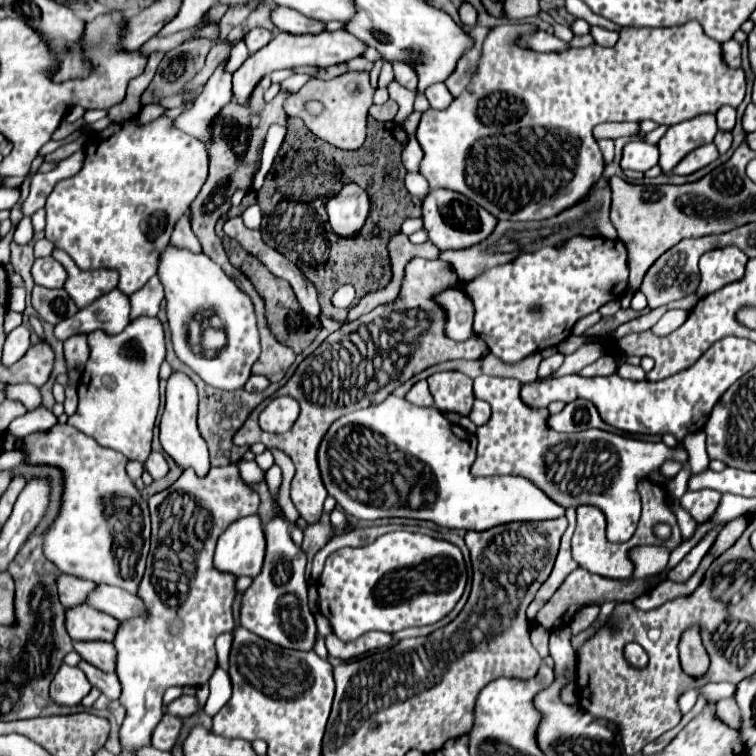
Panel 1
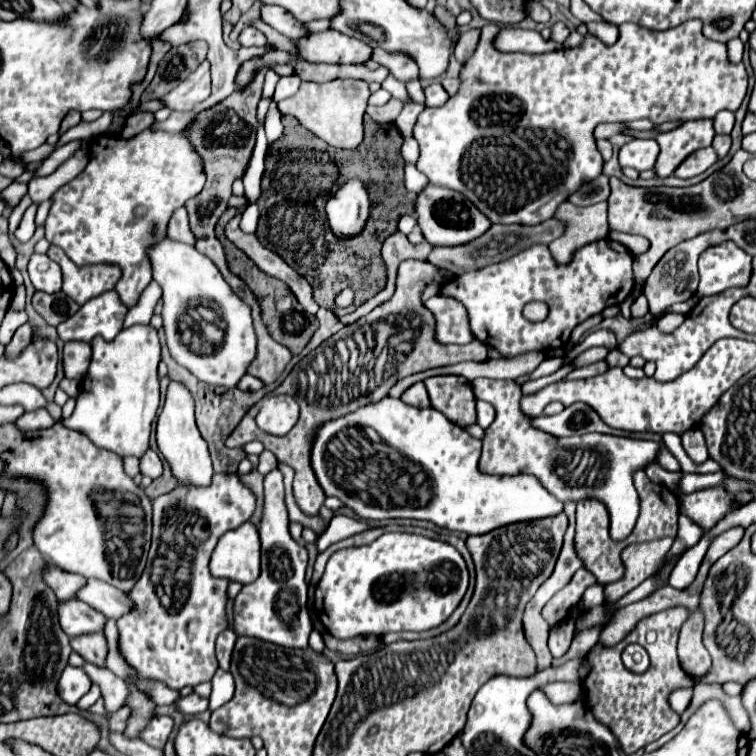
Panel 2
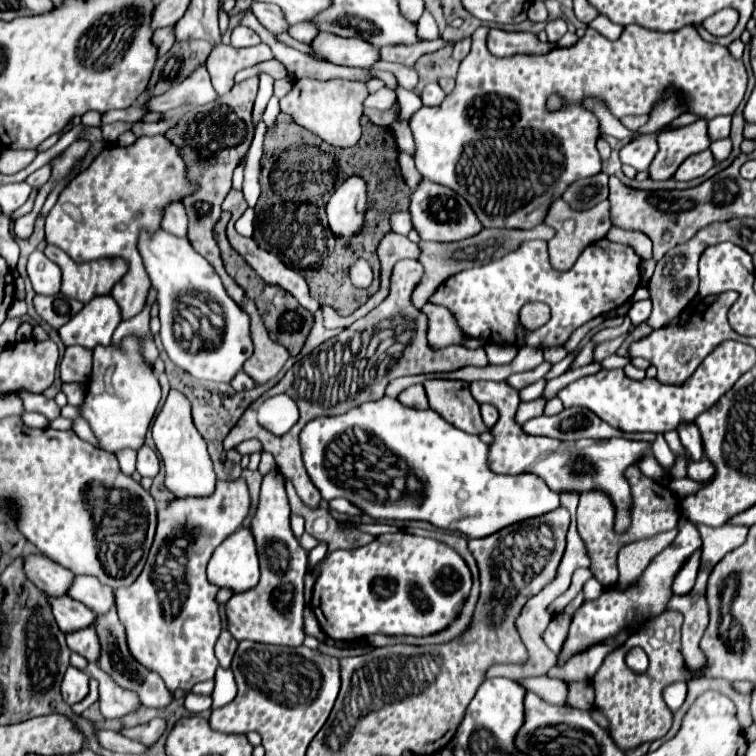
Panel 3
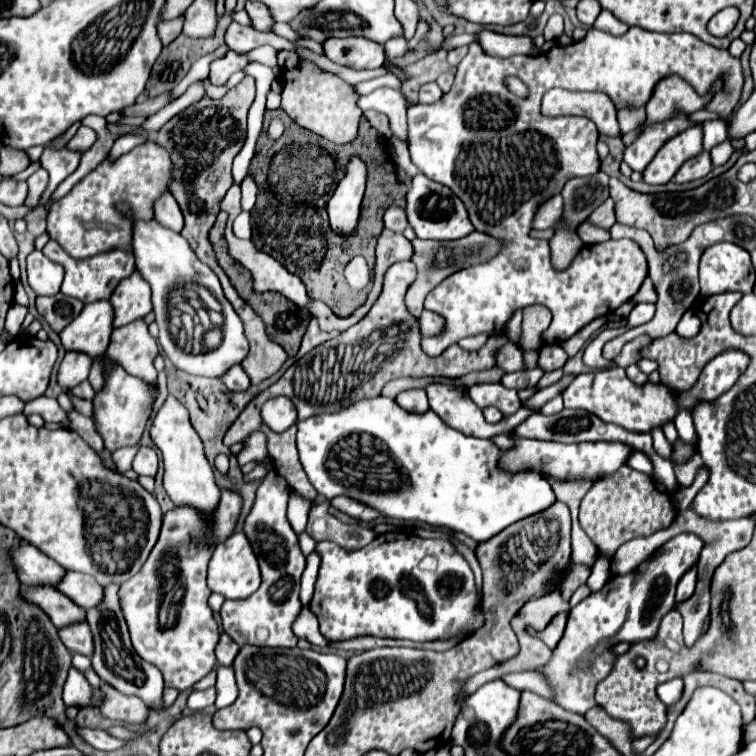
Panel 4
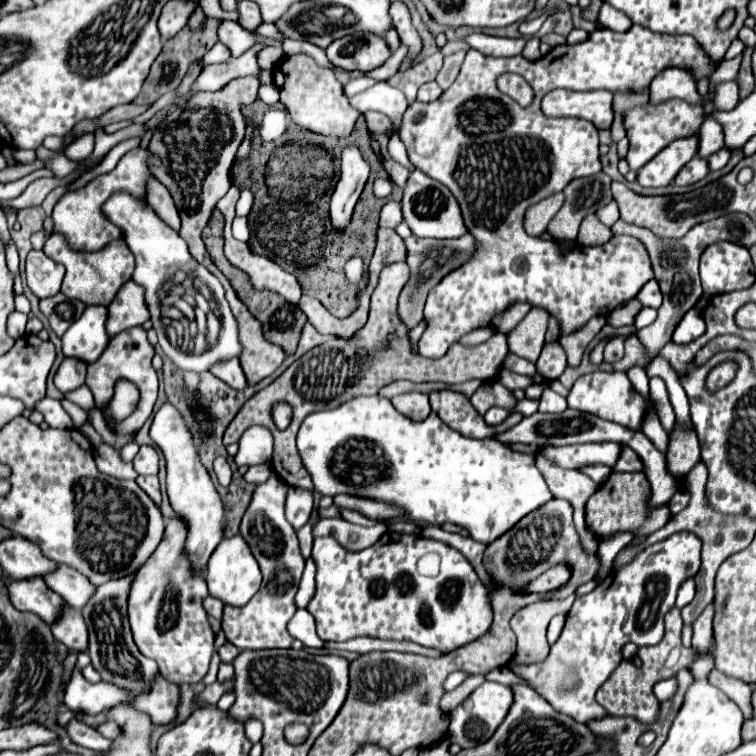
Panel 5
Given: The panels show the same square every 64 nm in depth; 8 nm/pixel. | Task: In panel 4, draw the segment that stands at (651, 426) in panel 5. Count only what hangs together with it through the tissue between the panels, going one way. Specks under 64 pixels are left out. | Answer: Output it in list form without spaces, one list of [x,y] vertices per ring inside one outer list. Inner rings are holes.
[[[656,428],[656,430],[652,430],[650,432],[652,434],[652,438],[654,438],[654,448],[656,448],[656,454],[658,456],[664,456],[664,458],[672,458],[672,444],[664,438],[664,432],[660,430],[660,428]]]

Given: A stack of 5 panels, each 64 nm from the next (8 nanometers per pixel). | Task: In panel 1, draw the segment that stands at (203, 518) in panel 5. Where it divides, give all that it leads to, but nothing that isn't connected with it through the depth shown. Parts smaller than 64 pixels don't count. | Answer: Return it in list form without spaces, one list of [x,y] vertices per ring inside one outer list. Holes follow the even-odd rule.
[[[172,372],[172,376],[168,378],[168,386],[166,386],[166,406],[160,418],[160,444],[164,452],[176,460],[176,464],[180,464],[182,468],[194,468],[198,476],[204,476],[210,468],[210,462],[208,462],[206,442],[200,436],[198,426],[196,426],[196,418],[198,418],[196,384],[184,372]]]

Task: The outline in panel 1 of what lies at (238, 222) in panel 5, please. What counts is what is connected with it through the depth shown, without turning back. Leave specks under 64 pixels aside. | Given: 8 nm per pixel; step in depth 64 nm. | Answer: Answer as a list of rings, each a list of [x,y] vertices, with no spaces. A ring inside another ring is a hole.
[[[256,204],[250,206],[250,208],[246,208],[246,212],[242,214],[242,218],[244,218],[244,224],[248,228],[260,228],[260,224],[262,224],[262,212],[260,212],[260,208]]]

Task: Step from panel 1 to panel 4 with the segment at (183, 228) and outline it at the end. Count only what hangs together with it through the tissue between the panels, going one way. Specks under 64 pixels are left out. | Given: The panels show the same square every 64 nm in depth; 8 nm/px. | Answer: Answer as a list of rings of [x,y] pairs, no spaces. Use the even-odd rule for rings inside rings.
[[[164,194],[162,198],[156,200],[156,208],[154,208],[154,214],[156,214],[156,220],[174,230],[174,232],[182,232],[184,228],[184,216],[180,212],[180,206],[176,204],[174,196],[172,194]]]

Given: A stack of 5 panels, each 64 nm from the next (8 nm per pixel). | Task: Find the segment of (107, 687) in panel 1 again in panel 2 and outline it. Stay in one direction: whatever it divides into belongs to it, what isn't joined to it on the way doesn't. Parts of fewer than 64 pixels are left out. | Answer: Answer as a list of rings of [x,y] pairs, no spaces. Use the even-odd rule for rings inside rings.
[[[84,664],[82,670],[88,674],[88,678],[94,684],[100,686],[108,712],[114,712],[126,704],[126,696],[128,696],[126,682],[120,680],[114,672],[108,672],[108,668],[98,668],[94,664]]]

